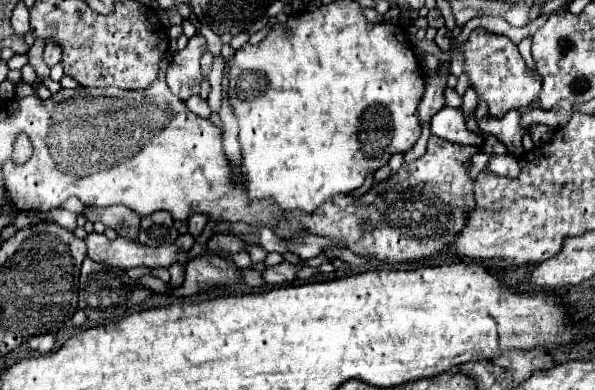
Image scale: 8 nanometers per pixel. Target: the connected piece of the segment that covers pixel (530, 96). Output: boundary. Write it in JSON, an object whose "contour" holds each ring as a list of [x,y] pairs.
{"contour":[[[479,28],[471,32],[463,48],[465,48],[465,74],[469,76],[477,94],[487,100],[491,116],[501,118],[509,110],[519,110],[529,106],[539,96],[541,76],[525,64],[517,46],[507,36],[491,34]]]}

